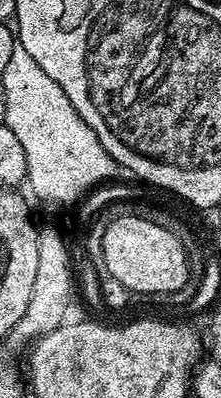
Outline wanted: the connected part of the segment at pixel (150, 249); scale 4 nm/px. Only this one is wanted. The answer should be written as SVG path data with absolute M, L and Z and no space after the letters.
M124 216L105 228L103 244L106 270L111 277L121 280L132 295L175 294L186 284L187 277L192 277L193 271L188 266L181 239L161 228L160 224Z

